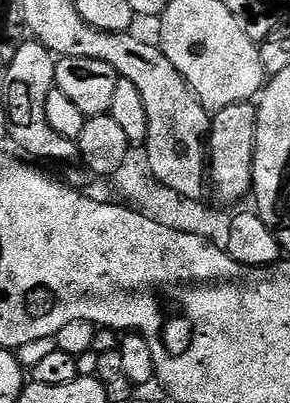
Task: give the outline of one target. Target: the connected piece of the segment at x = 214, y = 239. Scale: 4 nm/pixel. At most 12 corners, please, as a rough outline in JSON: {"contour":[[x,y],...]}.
{"contour":[[145,147],[113,176],[124,200],[181,233],[229,247],[231,215],[161,185]]}

